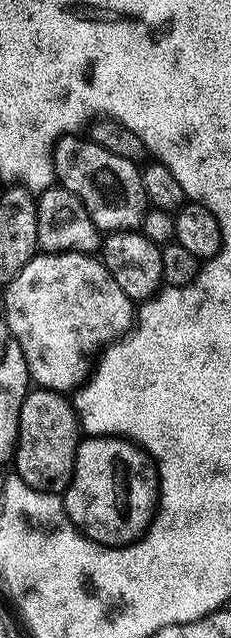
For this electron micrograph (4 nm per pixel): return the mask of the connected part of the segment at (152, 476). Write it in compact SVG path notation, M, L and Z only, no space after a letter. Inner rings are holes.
M88 436L80 440L73 463L73 479L61 496L69 519L83 536L96 541L98 545L130 547L146 533L151 518L155 516L159 500L159 478L154 464L138 446L121 437Z

